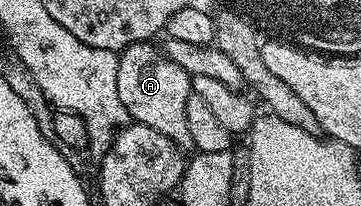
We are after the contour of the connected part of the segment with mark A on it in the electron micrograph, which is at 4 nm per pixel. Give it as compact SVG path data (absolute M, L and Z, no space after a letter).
M144 41L138 43L132 43L125 50L118 54L118 71L116 72L116 88L120 92L120 104L124 104L124 108L130 113L131 119L135 123L140 125L148 125L149 128L157 130L157 132L163 133L164 136L168 136L178 147L190 148L192 147L192 136L188 136L188 120L186 119L186 105L188 104L188 96L192 92L192 79L188 72L184 72L184 68L180 68L172 59L166 57L165 53L161 49L158 50L154 47L153 41Z

